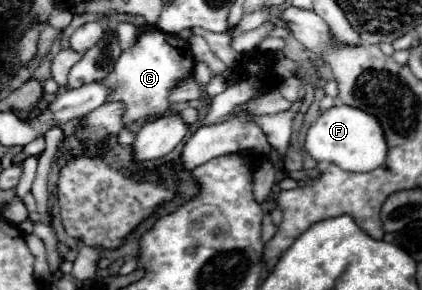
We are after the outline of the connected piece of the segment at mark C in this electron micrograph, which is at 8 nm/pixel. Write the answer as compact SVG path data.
M153 28L139 34L137 44L119 56L111 76L107 76L107 80L101 80L101 84L113 88L107 100L123 100L127 104L123 122L131 124L137 120L145 120L149 116L165 114L169 108L169 100L167 100L169 90L179 80L191 76L193 66L195 60L187 40L181 40L179 36L171 36Z

